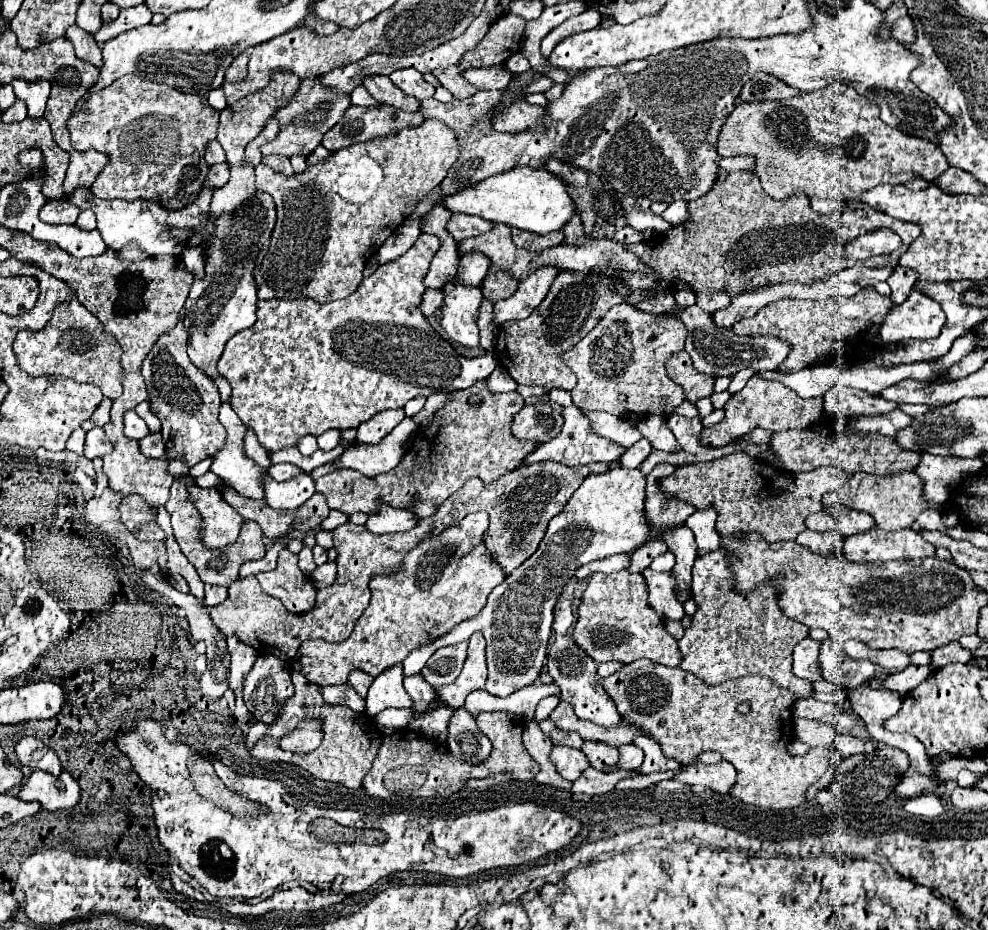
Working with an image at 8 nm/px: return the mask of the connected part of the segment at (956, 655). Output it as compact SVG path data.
M950 642L950 646L942 646L938 650L932 652L932 662L930 662L930 668L932 670L938 670L938 668L944 668L952 662L970 662L972 660L972 654L970 650L962 648L958 642Z

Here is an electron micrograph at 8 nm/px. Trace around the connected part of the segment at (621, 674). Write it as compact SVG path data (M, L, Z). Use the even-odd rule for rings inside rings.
M636 660L604 678L602 686L606 686L620 716L632 726L626 722L614 730L594 726L592 722L578 718L568 702L560 702L552 710L550 720L564 732L576 732L584 740L608 746L630 744L634 736L644 734L642 730L646 730L646 734L660 744L662 752L682 766L698 764L702 752L720 752L738 772L730 796L764 810L802 806L806 802L806 790L824 776L830 766L830 754L836 752L834 744L810 748L802 756L792 756L786 750L792 742L792 704L796 702L796 696L762 676L744 676L720 686L708 686L678 666L670 668L654 664L652 660ZM744 702L750 706L748 714L738 712L738 706Z

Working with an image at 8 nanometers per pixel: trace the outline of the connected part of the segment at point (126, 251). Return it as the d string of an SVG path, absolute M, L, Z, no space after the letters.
M124 246L124 248L118 252L118 256L126 258L126 260L132 260L132 262L138 262L138 260L146 258L146 254L144 254L142 250L138 250L136 246Z

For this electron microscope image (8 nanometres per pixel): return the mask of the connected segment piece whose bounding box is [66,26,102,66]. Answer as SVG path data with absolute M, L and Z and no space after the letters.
M70 26L66 30L66 38L74 44L74 48L78 50L82 60L92 62L94 66L102 66L102 52L98 42L94 40L94 34L78 28L78 26Z

